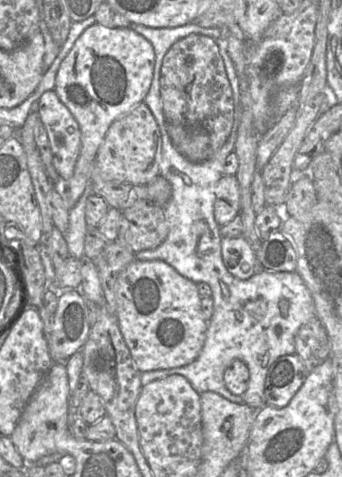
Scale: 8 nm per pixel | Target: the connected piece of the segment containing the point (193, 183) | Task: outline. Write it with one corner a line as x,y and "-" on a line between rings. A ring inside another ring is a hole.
132,23
130,28
147,39
155,52
155,65
150,89
144,103
151,110
162,136
162,161
159,175
171,184
172,193
164,205
168,221
168,235
155,249
135,253
135,259
162,260
179,274
195,283
210,285
213,299
213,314
208,321
206,339
197,358
185,366
150,370
141,373
141,382
152,381
173,374
184,376
196,392
215,392
227,400
245,403
254,410
265,405
265,379
269,367
281,356
295,353
295,335
298,329
316,316
312,296
300,275
295,272
268,272
258,270
247,280
234,277
225,267
221,254
220,225
214,218
215,186
224,175
226,157
234,151
239,123
235,123
225,144
211,158
202,162
191,162
173,145
167,131
160,96
160,72
163,58
170,47
190,34
202,34
213,39
227,39
228,27
203,28
194,23
178,27
152,28
-
233,360
243,361
249,370
248,388
242,395
231,393
224,382
224,372

